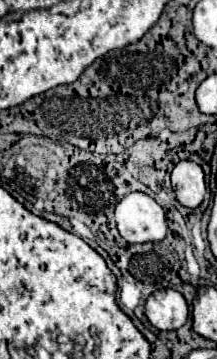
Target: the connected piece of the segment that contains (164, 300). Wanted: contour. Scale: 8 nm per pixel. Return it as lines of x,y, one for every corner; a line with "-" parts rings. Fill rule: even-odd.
165,288
147,298
145,316
159,330
177,330
187,322
189,306
183,294
173,288

